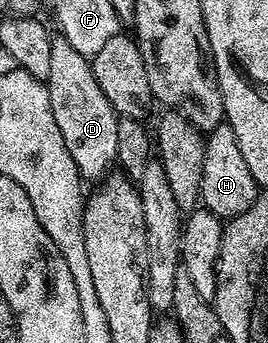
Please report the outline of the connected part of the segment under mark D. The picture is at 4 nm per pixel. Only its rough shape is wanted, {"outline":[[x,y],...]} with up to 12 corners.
{"outline":[[52,44],[44,81],[82,179],[117,163],[120,116],[91,59]]}

